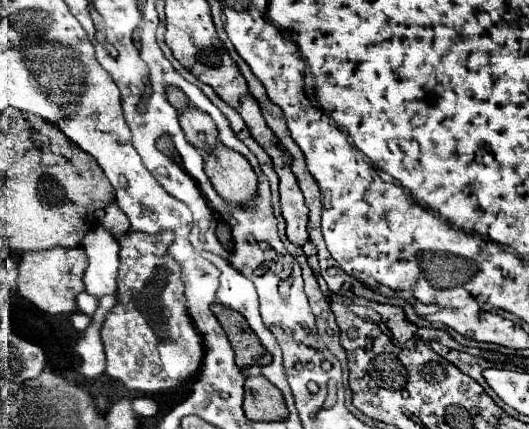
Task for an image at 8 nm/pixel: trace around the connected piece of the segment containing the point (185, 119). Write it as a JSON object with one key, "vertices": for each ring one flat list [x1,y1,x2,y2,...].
{"vertices":[[188,108,180,114,180,126,186,134,186,140,198,150,214,150,218,144,218,130,208,114,196,108]]}

